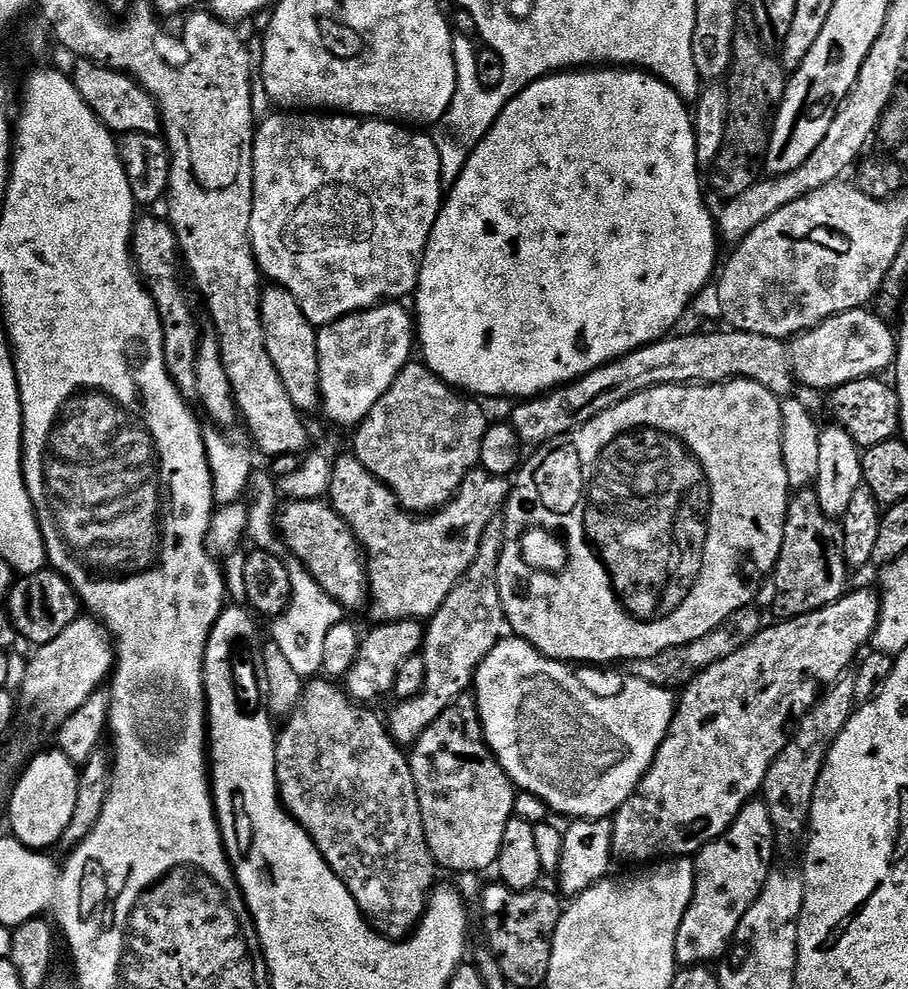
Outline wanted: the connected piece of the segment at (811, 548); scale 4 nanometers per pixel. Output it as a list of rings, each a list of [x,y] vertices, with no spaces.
[[[801,488],[789,499],[788,519],[784,521],[784,542],[780,545],[780,555],[776,564],[776,597],[772,608],[776,611],[775,619],[783,622],[822,610],[841,600],[849,591],[848,575],[850,569],[844,562],[841,544],[842,528],[833,517],[826,516],[820,505],[818,494],[811,488]]]

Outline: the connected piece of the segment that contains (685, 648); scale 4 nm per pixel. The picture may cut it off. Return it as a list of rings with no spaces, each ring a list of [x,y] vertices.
[[[756,606],[739,608],[734,610],[720,625],[706,634],[702,638],[694,638],[685,644],[679,644],[677,648],[668,648],[664,652],[659,652],[657,656],[651,656],[649,660],[631,661],[632,676],[638,680],[645,680],[659,688],[669,690],[683,690],[688,687],[692,681],[697,680],[710,666],[730,658],[742,646],[746,646],[753,640],[759,632],[764,631],[766,621],[760,617],[760,612]]]

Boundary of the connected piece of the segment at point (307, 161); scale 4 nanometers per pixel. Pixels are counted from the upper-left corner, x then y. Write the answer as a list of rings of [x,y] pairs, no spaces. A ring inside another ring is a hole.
[[[296,110],[293,116],[272,116],[269,120],[261,119],[256,129],[256,142],[252,145],[252,165],[254,166],[254,202],[252,203],[252,252],[260,266],[261,273],[268,276],[269,281],[291,293],[299,302],[301,310],[308,321],[314,326],[327,326],[349,316],[351,312],[363,312],[373,307],[385,298],[404,298],[407,294],[415,293],[420,282],[420,265],[424,252],[428,248],[428,239],[440,216],[441,207],[446,199],[446,170],[438,170],[438,184],[420,180],[416,182],[414,174],[404,174],[398,170],[398,164],[386,164],[392,156],[386,156],[390,150],[394,132],[390,130],[393,123],[388,118],[361,118],[351,114],[317,114],[312,110]]]

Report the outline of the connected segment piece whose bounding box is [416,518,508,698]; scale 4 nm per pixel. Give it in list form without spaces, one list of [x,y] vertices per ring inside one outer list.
[[[497,518],[488,523],[468,573],[456,583],[444,605],[431,617],[432,628],[430,624],[422,649],[426,682],[416,698],[426,698],[426,691],[434,692],[434,688],[462,690],[462,686],[458,686],[458,676],[475,681],[477,668],[491,654],[496,643],[505,639],[508,620],[504,616],[504,603],[500,600],[500,585],[496,583],[505,535],[506,524],[503,519]]]

